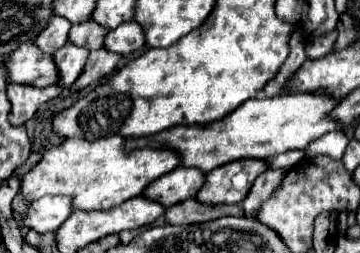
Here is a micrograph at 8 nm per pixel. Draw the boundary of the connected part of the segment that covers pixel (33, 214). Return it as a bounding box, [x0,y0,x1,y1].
[26,196,72,232]

